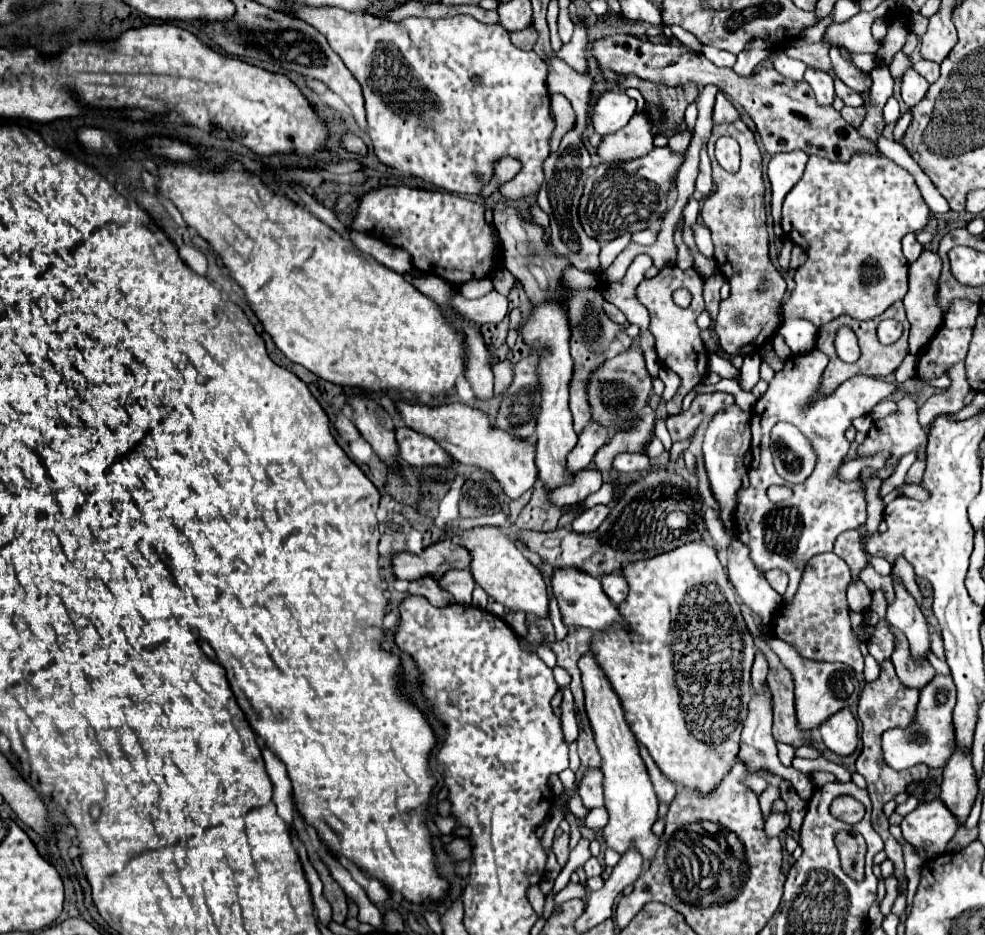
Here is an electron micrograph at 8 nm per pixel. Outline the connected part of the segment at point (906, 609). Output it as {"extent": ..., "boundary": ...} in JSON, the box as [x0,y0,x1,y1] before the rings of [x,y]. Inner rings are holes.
{"extent":[886,580,930,658],"boundary":[[[894,580],[894,592],[896,592],[896,600],[888,606],[886,620],[888,624],[900,628],[906,634],[906,638],[910,640],[910,650],[914,658],[926,656],[930,650],[926,618],[920,612],[920,606],[916,604],[914,596],[910,596],[910,592],[900,580]]]}

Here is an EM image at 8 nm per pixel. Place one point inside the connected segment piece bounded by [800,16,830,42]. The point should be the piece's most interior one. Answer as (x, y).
(812, 34)

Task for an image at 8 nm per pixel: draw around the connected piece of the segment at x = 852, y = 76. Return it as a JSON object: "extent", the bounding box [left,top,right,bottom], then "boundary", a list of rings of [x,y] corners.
{"extent":[830,44,872,92],"boundary":[[[836,44],[830,46],[830,60],[832,60],[832,68],[836,70],[836,76],[846,86],[850,86],[856,92],[868,92],[870,90],[870,84],[872,84],[870,74],[858,70],[854,64],[850,64],[846,58],[842,58],[840,46],[836,46]]]}

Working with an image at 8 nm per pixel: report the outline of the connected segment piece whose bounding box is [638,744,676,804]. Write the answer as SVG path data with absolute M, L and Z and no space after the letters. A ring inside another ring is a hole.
M638 744L638 746L640 746L640 756L642 756L642 760L644 760L646 768L648 768L648 774L650 774L650 780L652 780L652 784L654 784L654 790L656 790L658 798L670 804L672 798L674 798L674 794L676 794L674 782L670 782L670 780L660 772L660 768L656 766L656 762L650 758L648 750L646 750L642 744Z

